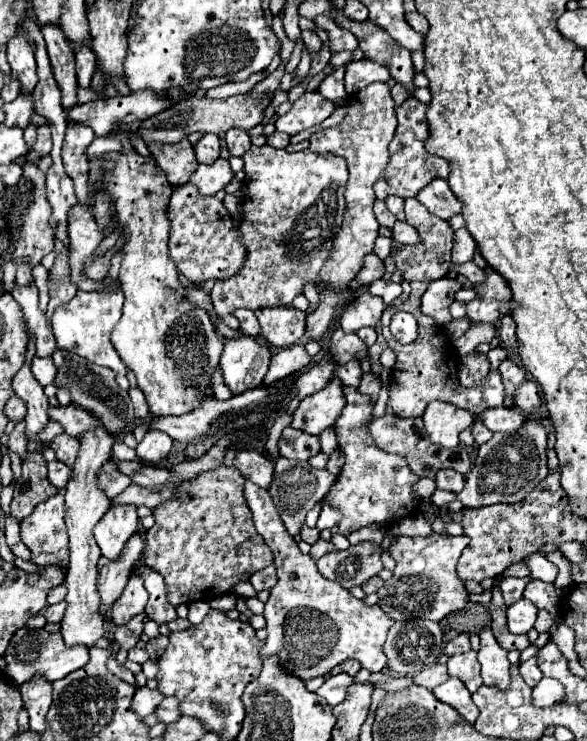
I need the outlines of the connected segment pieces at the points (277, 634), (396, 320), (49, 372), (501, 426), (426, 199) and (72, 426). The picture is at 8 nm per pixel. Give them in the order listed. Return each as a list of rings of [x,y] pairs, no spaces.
[[[245,480],[245,500],[253,512],[257,532],[273,550],[277,568],[277,584],[271,588],[271,596],[265,602],[267,640],[259,652],[261,660],[277,656],[281,668],[303,682],[329,674],[337,664],[349,658],[361,662],[369,672],[381,672],[387,664],[383,656],[385,636],[391,624],[395,624],[391,616],[385,616],[383,608],[377,604],[369,606],[357,600],[349,590],[319,574],[311,554],[303,554],[283,528],[283,520],[265,488]]]
[[[395,312],[393,320],[391,320],[391,334],[395,336],[395,340],[409,344],[415,342],[417,336],[417,322],[409,312]]]
[[[35,356],[33,358],[33,364],[31,364],[31,370],[33,370],[33,374],[35,374],[35,378],[39,380],[41,386],[53,384],[57,370],[55,370],[55,364],[53,364],[53,358],[51,356],[45,356],[45,358]]]
[[[489,408],[483,412],[483,424],[491,430],[491,432],[515,432],[525,424],[525,416],[519,414],[517,410],[509,410],[509,408]]]
[[[435,178],[431,184],[427,184],[427,188],[423,188],[423,192],[419,192],[417,200],[437,218],[441,220],[449,220],[455,214],[461,212],[461,202],[457,200],[457,196],[451,192],[449,182],[443,178]]]
[[[59,406],[59,408],[51,408],[49,410],[49,418],[57,420],[59,424],[63,424],[65,432],[71,436],[81,436],[83,432],[97,428],[101,422],[95,414],[79,408],[79,406]]]

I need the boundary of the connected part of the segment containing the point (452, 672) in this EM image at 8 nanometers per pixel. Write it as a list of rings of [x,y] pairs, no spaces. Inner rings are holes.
[[[473,650],[451,656],[447,662],[447,668],[449,668],[449,676],[457,676],[467,686],[469,692],[475,692],[483,684],[481,674],[479,674],[477,652],[473,652]]]

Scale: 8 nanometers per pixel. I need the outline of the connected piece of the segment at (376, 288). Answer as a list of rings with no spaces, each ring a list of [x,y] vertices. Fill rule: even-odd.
[[[375,280],[369,286],[369,292],[375,296],[381,296],[385,304],[391,304],[401,294],[401,284],[391,282],[391,280]]]

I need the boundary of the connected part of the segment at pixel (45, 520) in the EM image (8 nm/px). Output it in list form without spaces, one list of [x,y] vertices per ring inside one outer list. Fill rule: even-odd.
[[[63,490],[51,500],[37,504],[35,512],[21,522],[21,540],[31,550],[37,566],[67,566],[69,560],[69,536],[65,524],[65,498]]]

